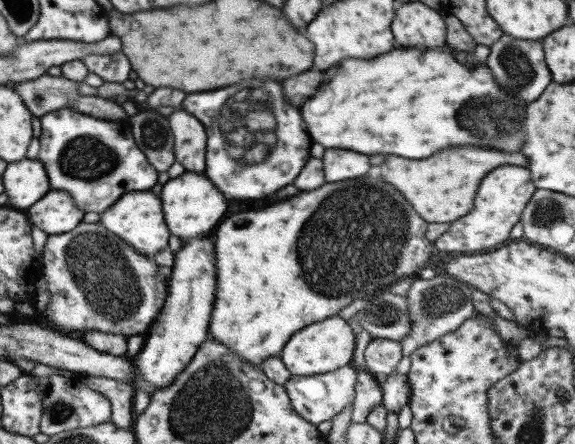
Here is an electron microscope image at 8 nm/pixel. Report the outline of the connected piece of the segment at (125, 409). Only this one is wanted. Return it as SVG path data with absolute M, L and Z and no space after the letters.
M81 376L80 381L87 388L91 388L102 394L111 407L110 421L119 428L131 426L133 420L134 391L131 383L119 383L111 378L102 376Z

